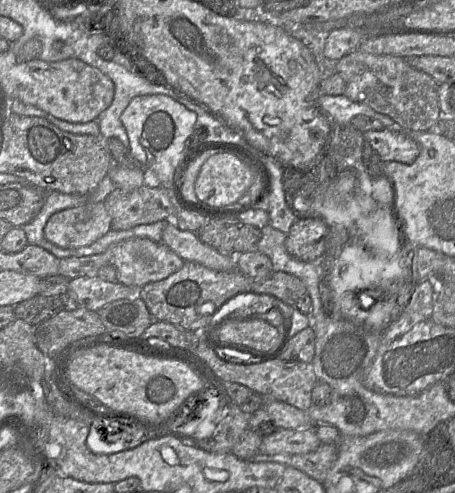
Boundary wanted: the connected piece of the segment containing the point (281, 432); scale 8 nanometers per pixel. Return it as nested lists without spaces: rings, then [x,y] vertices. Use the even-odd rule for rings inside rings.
[[[314,424],[297,430],[277,429],[262,437],[259,453],[264,454],[306,454],[315,451],[322,444],[316,435]]]

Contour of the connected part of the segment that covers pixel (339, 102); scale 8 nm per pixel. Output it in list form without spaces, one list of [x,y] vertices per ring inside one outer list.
[[[321,94],[319,106],[333,124],[349,124],[354,117],[364,115],[380,121],[384,128],[397,128],[396,123],[389,116],[376,112],[367,105],[354,102],[345,95]]]

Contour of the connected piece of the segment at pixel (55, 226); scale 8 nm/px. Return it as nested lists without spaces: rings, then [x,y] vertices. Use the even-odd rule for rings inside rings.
[[[104,202],[87,203],[58,211],[50,216],[44,236],[61,248],[92,244],[111,230],[111,216]]]

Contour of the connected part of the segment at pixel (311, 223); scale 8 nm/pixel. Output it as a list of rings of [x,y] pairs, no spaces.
[[[301,217],[297,219],[291,226],[285,240],[285,247],[289,254],[305,262],[323,259],[327,252],[327,246],[331,251],[331,228],[321,217]]]

